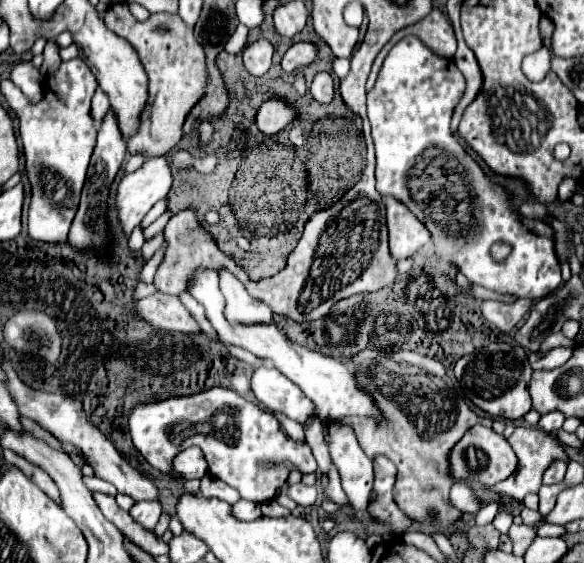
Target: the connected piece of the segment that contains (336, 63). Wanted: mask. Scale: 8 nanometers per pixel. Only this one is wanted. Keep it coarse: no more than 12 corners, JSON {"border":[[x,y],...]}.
{"border":[[332,59],[332,71],[342,79],[350,71],[350,59]]}

